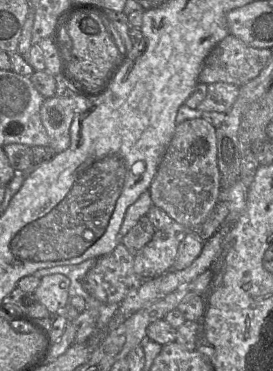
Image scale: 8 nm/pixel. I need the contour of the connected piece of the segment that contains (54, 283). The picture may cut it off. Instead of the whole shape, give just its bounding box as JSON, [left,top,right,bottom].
[33,274,70,314]

